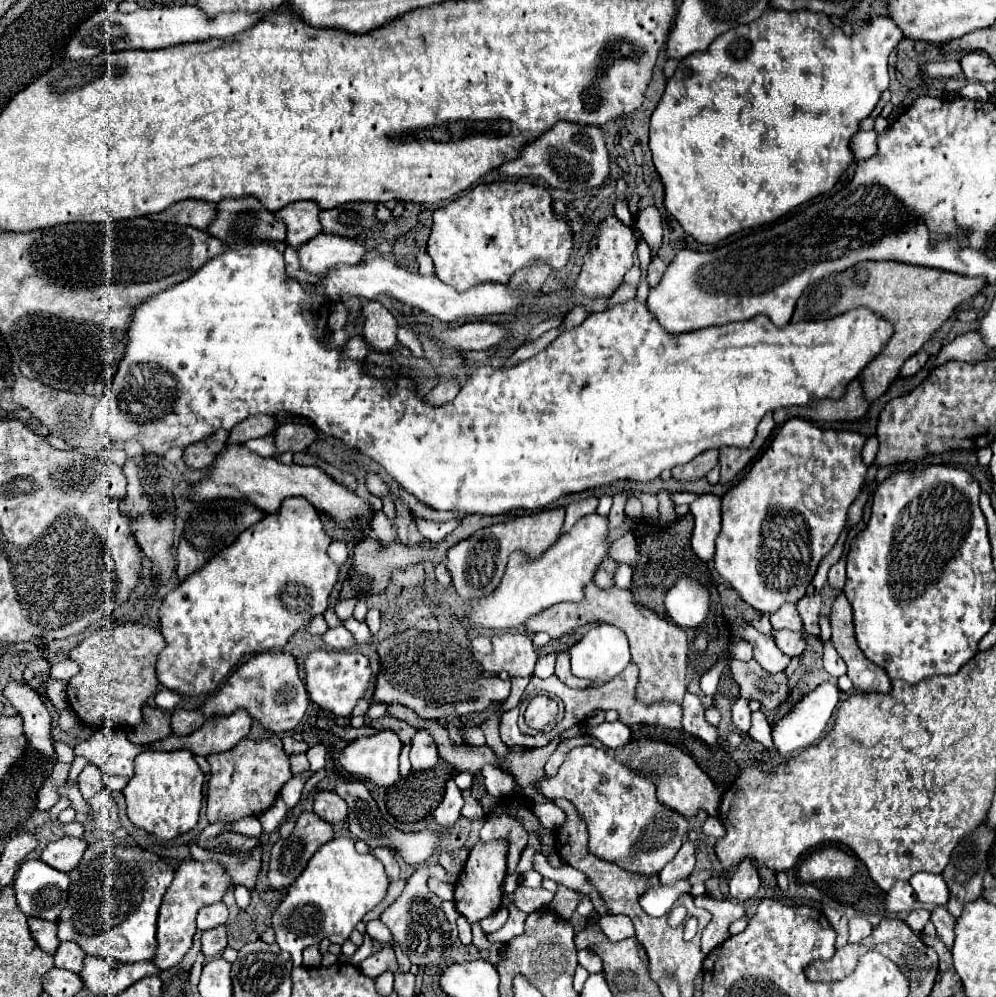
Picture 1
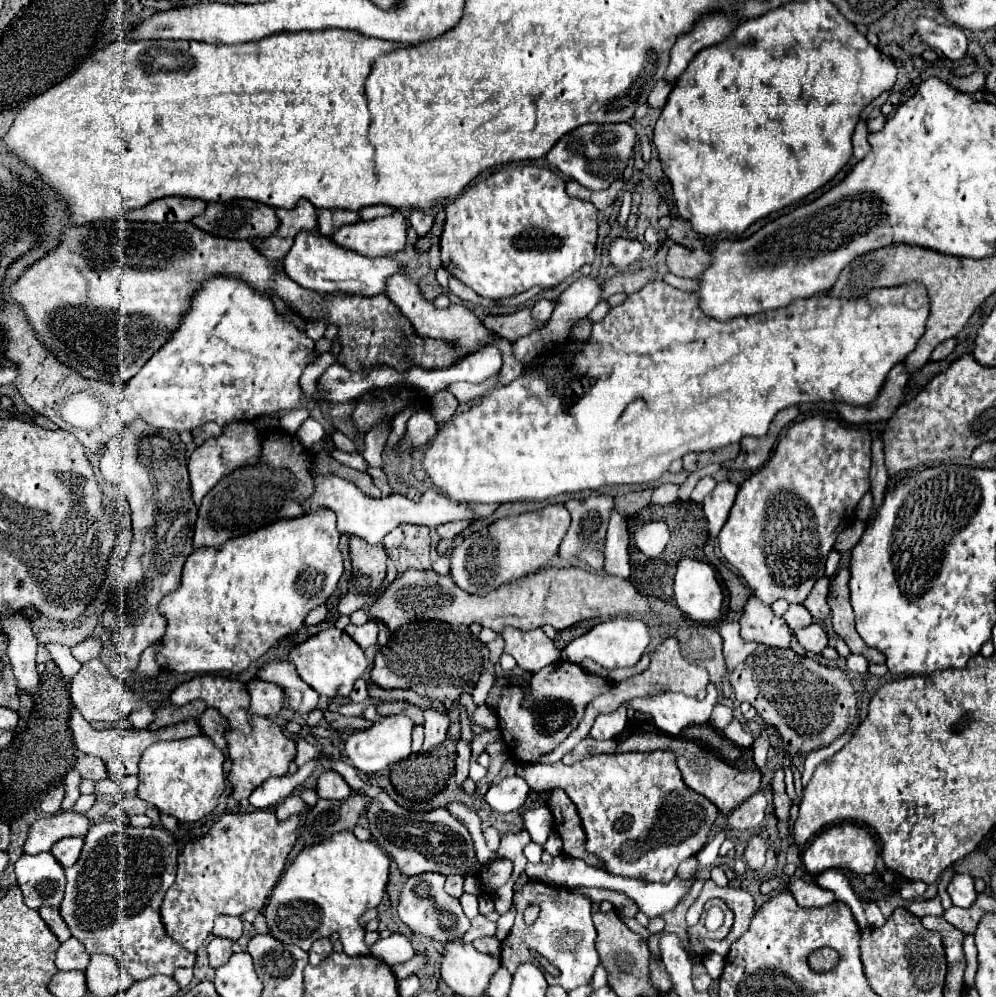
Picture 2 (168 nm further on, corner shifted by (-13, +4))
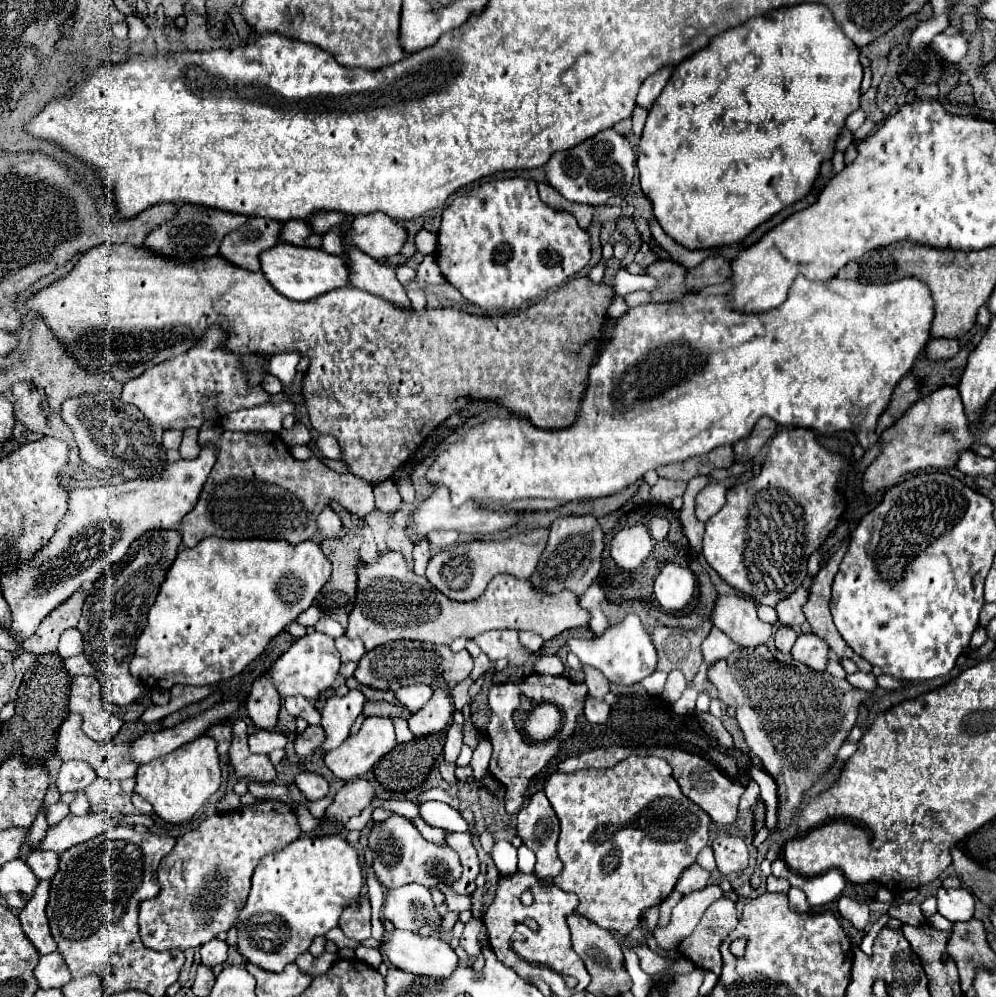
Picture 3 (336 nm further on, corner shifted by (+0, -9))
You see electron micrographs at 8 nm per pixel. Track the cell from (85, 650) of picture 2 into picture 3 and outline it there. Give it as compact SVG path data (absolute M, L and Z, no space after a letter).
M67 629L61 639L59 639L59 649L57 649L57 655L61 659L69 659L69 657L75 657L75 655L81 655L83 653L83 637L77 629Z

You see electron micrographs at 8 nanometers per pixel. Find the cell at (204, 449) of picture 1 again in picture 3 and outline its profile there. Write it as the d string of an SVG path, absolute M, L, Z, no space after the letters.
M185 429L183 431L183 441L181 441L181 447L179 447L179 453L183 459L193 459L197 457L201 445L199 445L199 439L197 439L199 431L197 429Z

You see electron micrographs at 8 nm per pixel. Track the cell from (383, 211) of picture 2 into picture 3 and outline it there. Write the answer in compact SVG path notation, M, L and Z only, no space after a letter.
M331 227L325 235L323 235L323 251L329 251L333 255L345 255L343 247L341 247L341 227Z

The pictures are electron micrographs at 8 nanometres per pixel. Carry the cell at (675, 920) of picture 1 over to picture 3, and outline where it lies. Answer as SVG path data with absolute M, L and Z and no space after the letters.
M721 897L703 913L695 931L679 943L679 951L697 967L719 975L721 973L719 945L735 927L737 927L735 903L727 897Z

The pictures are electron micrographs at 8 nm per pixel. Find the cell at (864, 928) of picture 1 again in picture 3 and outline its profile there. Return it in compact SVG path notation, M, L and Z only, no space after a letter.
M841 897L839 899L839 913L845 919L849 919L855 925L855 929L865 931L867 923L869 923L869 907L865 903L855 903L849 897Z

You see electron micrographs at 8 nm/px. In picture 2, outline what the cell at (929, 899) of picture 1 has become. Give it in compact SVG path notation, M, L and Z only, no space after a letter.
M954 874L948 884L948 894L960 908L970 908L978 896L974 890L974 880L968 874Z

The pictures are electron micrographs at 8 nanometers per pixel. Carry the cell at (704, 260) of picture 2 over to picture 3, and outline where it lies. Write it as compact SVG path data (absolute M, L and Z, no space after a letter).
M707 257L701 265L687 269L685 285L689 291L699 291L707 285L723 283L729 277L729 261L723 257Z

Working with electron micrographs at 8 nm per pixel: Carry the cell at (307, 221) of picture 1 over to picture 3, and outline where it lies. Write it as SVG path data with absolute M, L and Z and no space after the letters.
M249 217L249 223L225 237L219 253L237 267L261 271L261 251L281 243L281 233L283 223L263 217Z

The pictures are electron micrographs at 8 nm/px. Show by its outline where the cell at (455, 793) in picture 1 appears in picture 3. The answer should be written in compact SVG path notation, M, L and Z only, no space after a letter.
M451 725L447 729L447 739L445 739L445 761L447 763L457 763L457 757L461 753L461 747L463 747L463 735L461 735L461 727L459 725Z

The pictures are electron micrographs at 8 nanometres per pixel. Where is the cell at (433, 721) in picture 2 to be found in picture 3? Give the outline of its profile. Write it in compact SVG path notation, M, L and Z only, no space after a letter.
M435 689L431 701L409 717L409 731L415 739L441 733L453 717L453 703L445 689Z

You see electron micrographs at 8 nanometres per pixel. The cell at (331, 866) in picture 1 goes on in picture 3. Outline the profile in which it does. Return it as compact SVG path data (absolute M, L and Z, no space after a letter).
M339 835L321 837L321 839L301 837L289 843L289 847L265 857L265 861L257 865L249 899L245 903L245 909L241 909L241 917L237 919L237 925L235 925L239 931L237 933L239 953L247 961L267 971L279 973L287 963L293 963L297 955L307 951L317 935L325 935L327 931L339 925L339 917L343 909L359 899L363 885L365 885L365 879L359 863L359 853L343 837Z

